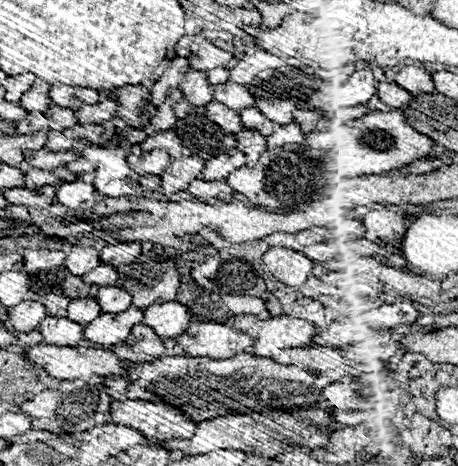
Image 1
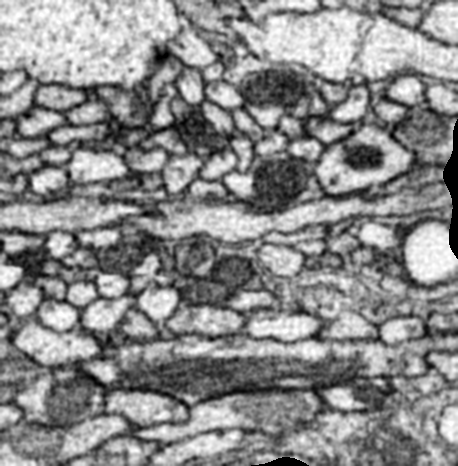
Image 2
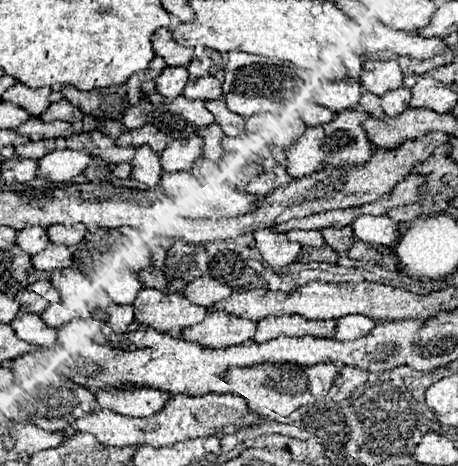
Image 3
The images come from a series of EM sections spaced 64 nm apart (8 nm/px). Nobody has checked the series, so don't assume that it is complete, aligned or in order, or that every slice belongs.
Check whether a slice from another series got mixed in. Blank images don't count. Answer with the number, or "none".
none

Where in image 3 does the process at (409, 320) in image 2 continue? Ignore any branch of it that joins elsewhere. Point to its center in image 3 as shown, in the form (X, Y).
(352, 328)

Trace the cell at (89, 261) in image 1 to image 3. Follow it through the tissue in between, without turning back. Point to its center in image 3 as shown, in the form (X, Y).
(34, 240)

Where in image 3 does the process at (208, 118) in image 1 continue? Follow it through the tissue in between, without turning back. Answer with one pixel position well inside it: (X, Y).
(176, 118)

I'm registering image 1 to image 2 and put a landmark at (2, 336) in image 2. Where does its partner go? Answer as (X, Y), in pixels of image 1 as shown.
(1, 350)

